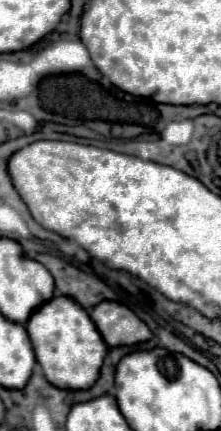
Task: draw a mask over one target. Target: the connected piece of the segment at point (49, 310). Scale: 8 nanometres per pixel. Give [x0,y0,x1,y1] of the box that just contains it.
[25,296,107,390]

